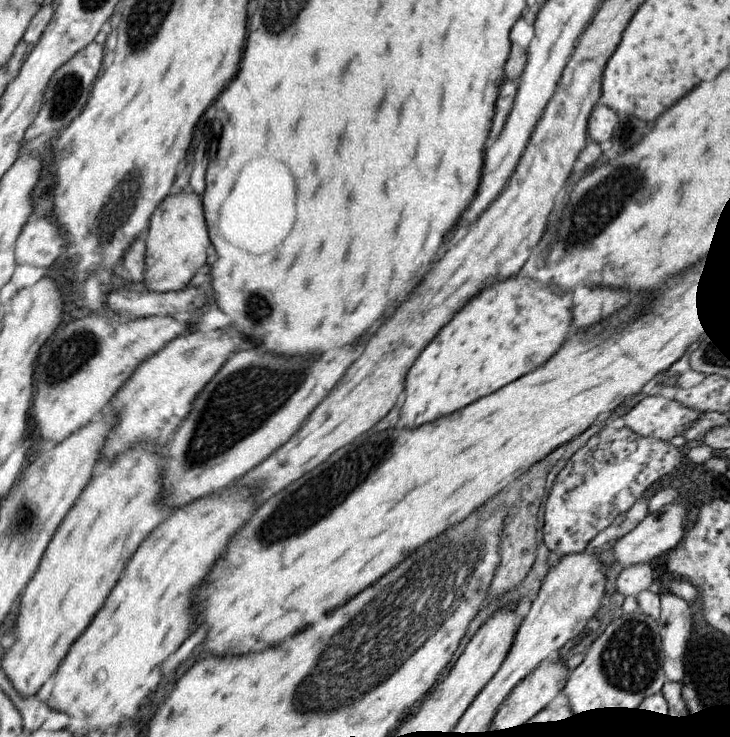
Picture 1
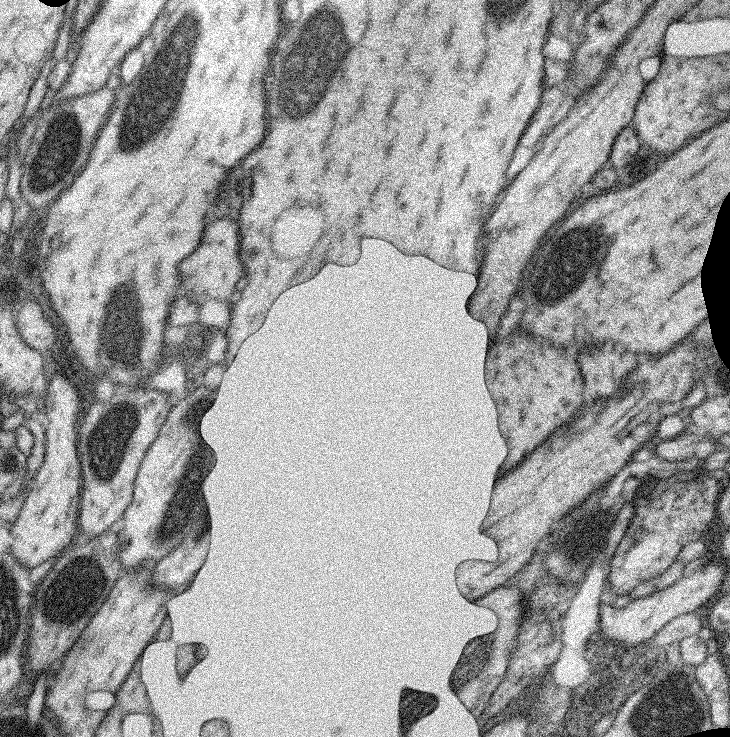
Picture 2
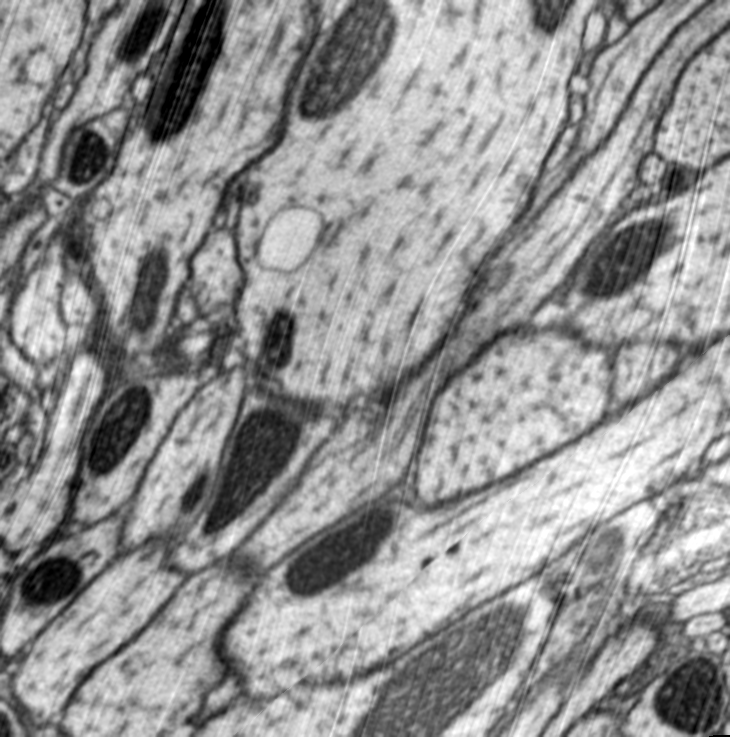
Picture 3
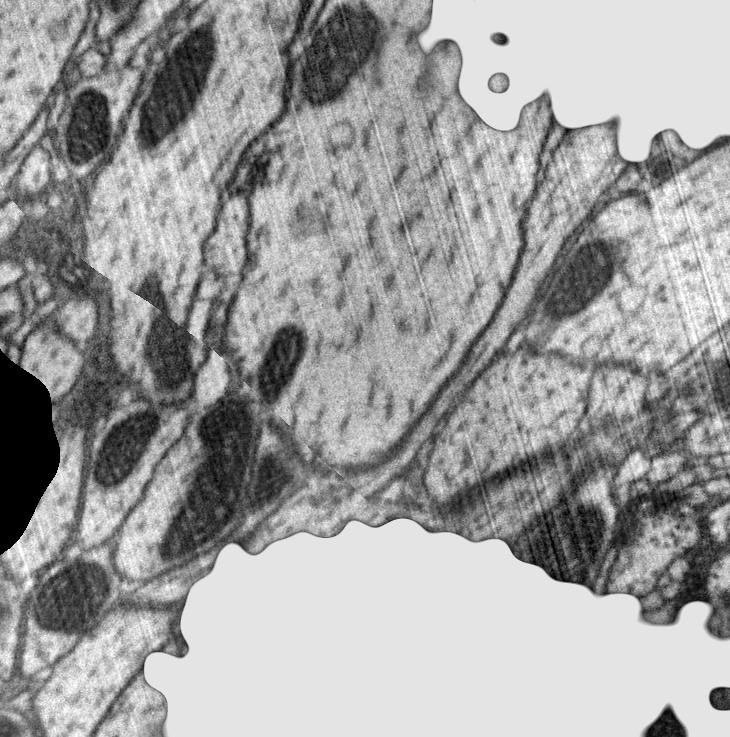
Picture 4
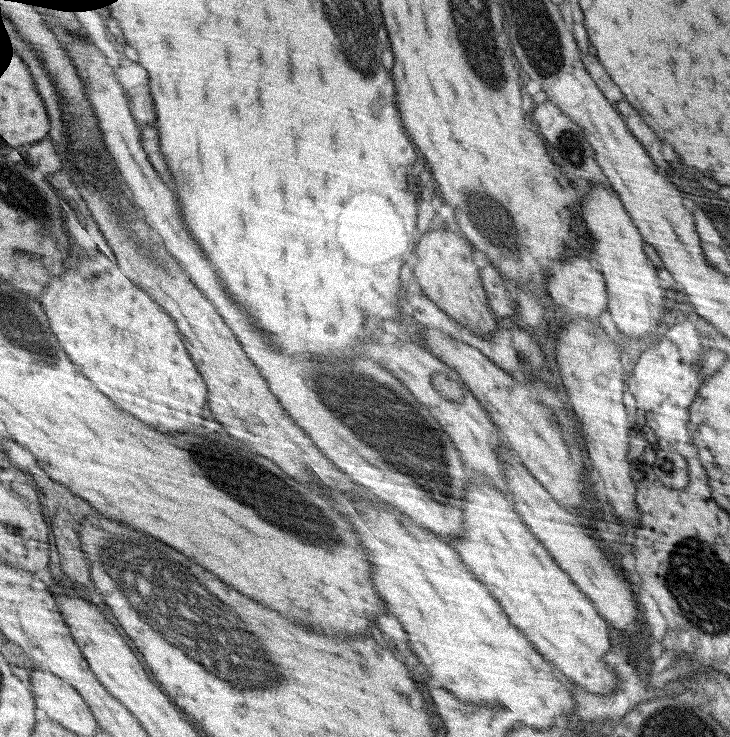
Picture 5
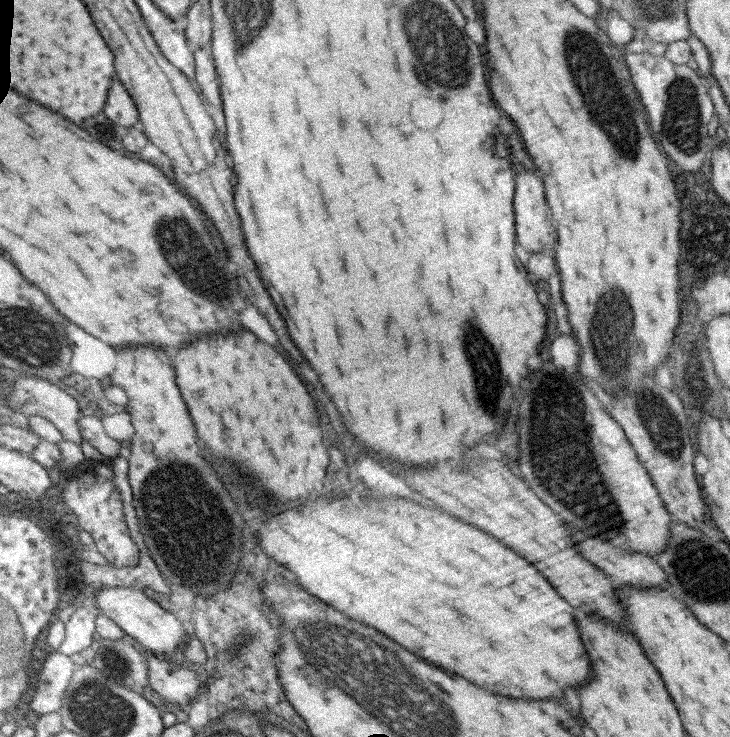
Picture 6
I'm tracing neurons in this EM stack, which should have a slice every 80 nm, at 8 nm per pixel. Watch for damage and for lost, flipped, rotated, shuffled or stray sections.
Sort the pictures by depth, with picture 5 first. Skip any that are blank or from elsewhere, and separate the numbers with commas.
5, 1, 3, 2, 4, 6

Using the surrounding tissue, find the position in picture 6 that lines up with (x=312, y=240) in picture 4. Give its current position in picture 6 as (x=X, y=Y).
(x=450, y=219)

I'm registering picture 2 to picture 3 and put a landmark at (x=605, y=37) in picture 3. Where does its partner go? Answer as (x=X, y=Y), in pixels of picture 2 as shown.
(x=584, y=4)

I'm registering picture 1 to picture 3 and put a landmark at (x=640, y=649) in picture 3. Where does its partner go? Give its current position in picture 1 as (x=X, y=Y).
(x=571, y=613)

